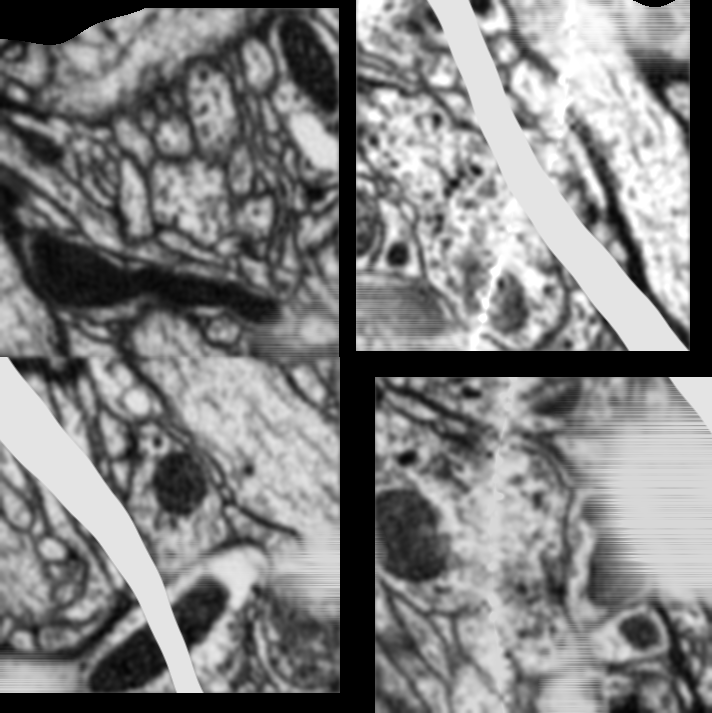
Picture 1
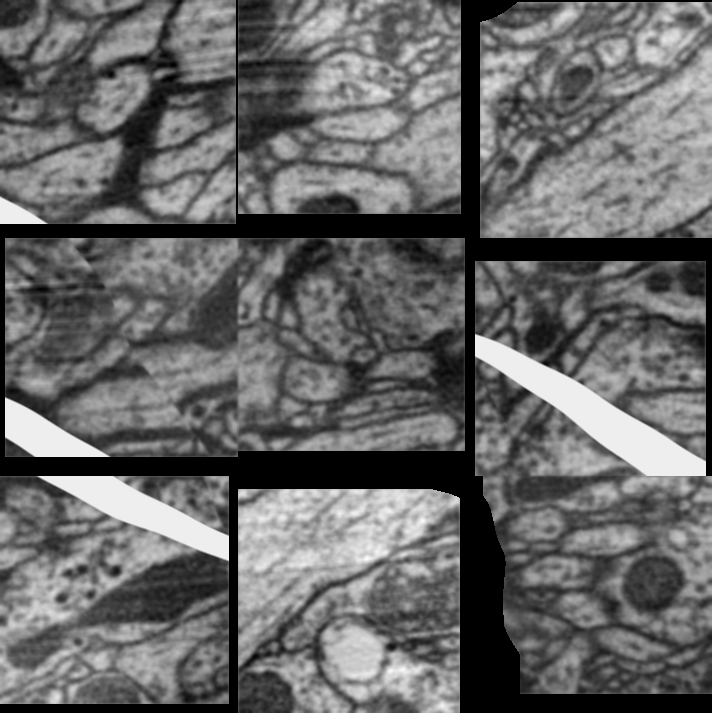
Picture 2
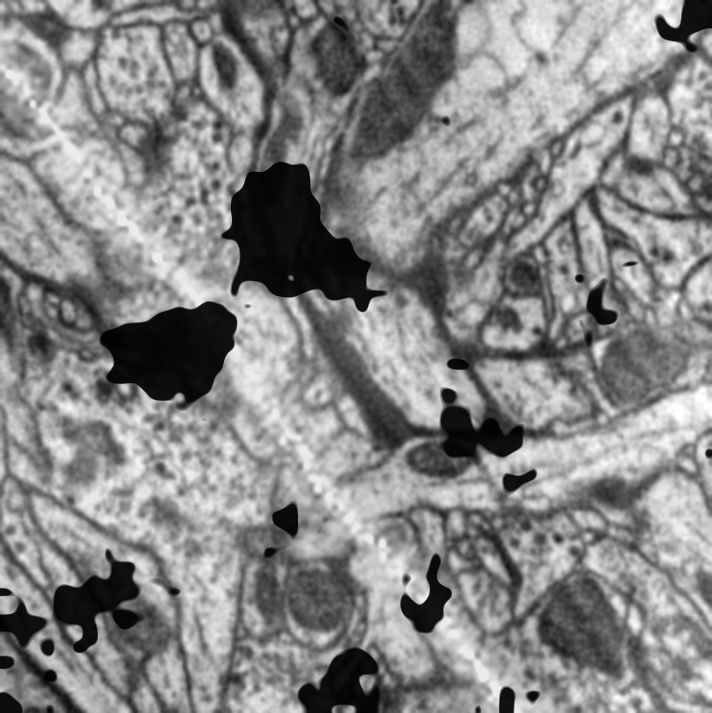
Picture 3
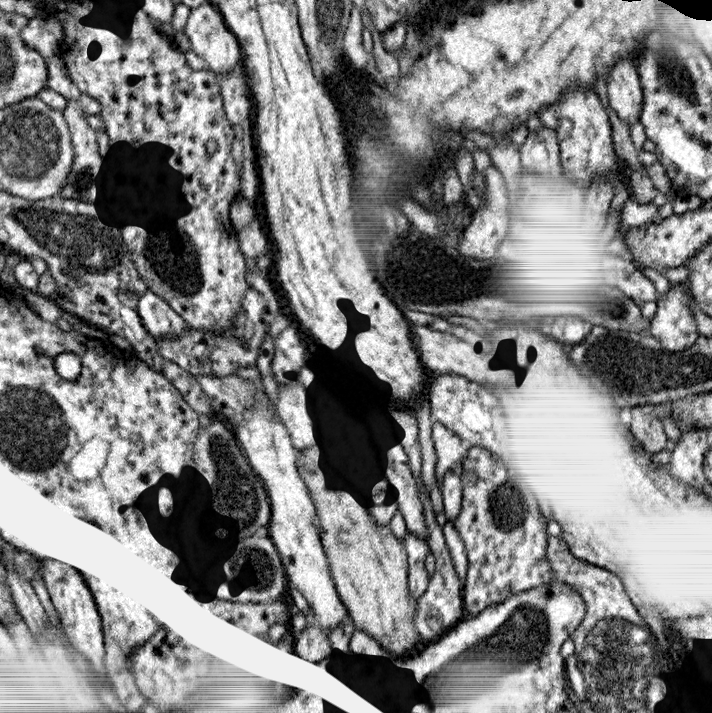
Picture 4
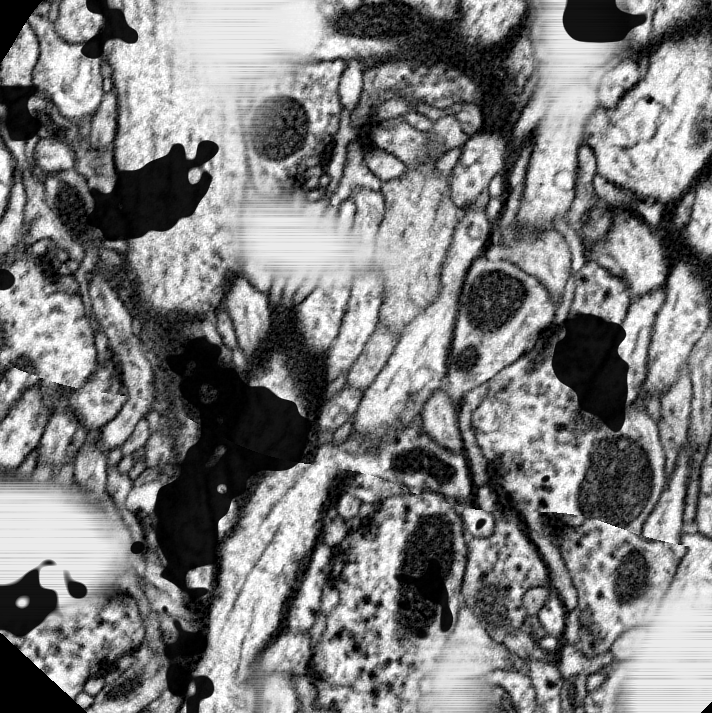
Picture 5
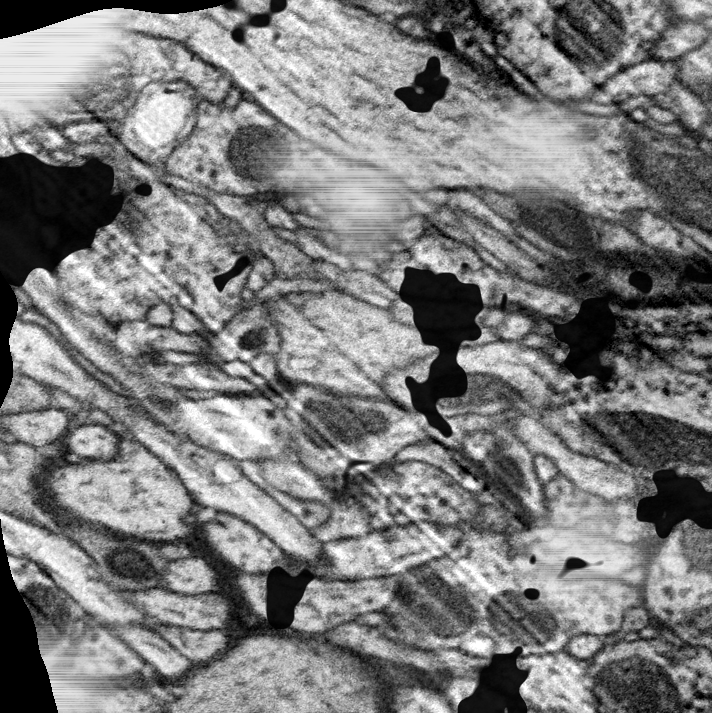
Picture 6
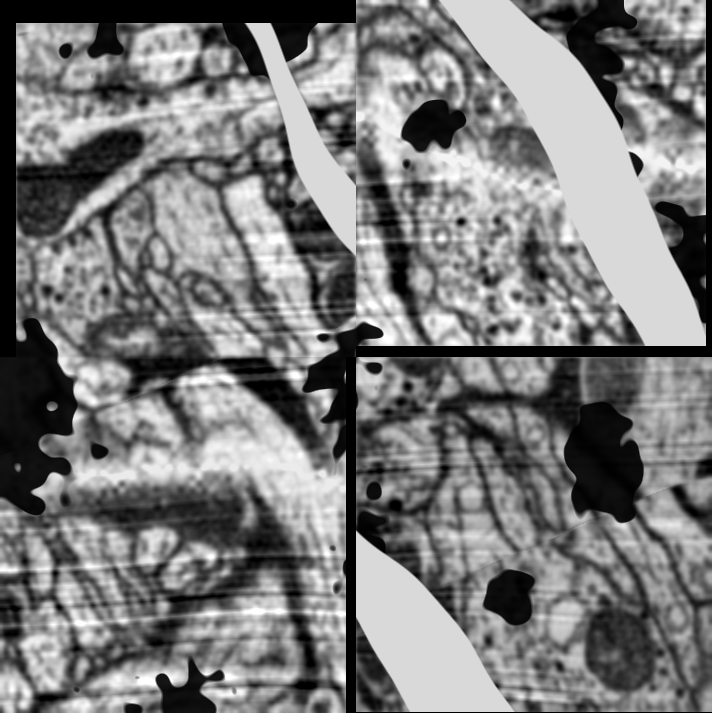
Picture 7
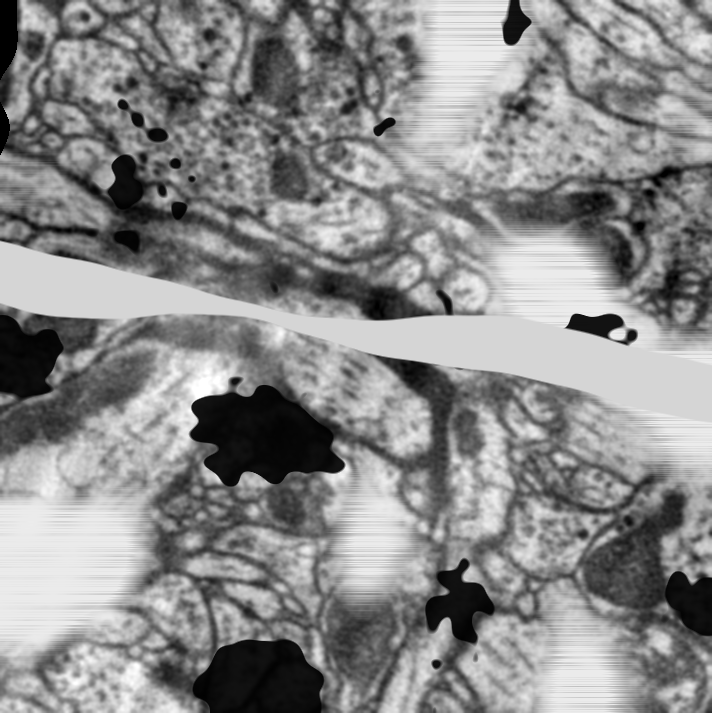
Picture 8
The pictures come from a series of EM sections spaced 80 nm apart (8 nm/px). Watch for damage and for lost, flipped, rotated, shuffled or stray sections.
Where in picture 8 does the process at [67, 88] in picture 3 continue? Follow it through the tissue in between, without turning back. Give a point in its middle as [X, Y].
[144, 32]

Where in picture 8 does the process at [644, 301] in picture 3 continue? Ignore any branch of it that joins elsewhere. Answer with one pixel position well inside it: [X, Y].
[264, 604]

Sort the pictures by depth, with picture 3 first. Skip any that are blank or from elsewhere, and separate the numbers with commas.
3, 8, 7, 4, 1, 5, 2, 6

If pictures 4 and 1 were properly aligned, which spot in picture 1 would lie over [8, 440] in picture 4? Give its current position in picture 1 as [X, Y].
[385, 552]

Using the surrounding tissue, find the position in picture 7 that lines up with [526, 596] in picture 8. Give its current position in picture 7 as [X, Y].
[21, 295]

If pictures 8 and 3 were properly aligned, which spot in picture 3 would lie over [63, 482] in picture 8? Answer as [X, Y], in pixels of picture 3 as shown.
[506, 58]

